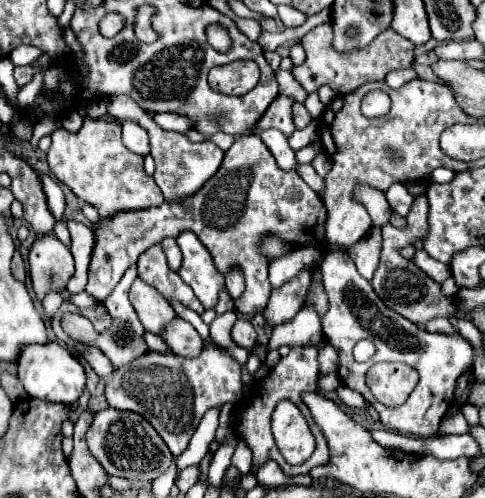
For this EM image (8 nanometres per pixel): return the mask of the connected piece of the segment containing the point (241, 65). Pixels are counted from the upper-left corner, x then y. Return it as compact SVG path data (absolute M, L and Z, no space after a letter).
M236 60L236 62L212 68L210 76L208 76L208 82L210 82L212 90L240 96L244 92L250 92L256 86L258 72L260 70L254 62Z

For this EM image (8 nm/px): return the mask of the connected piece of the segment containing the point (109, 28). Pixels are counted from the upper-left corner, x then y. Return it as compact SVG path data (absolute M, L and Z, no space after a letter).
M118 12L108 13L99 22L99 30L101 34L108 36L108 38L112 38L114 34L118 34L124 26L126 26L126 20L124 20Z

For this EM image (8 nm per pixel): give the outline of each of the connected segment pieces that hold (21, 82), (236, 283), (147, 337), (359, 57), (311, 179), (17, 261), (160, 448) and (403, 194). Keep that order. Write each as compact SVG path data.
M16 66L14 68L14 80L20 88L26 86L32 80L32 76L34 76L34 66Z
M236 270L232 274L228 274L226 276L226 288L228 288L230 296L234 300L238 300L242 296L242 292L244 292L244 278L242 278L242 274L236 272Z
M144 332L144 342L146 342L146 344L148 344L148 348L152 348L152 350L162 350L162 352L168 352L168 348L164 346L164 340L162 340L158 334Z
M320 24L302 38L302 48L306 52L306 62L294 68L292 74L306 92L316 92L322 84L328 84L338 96L344 96L366 82L384 80L390 70L410 68L414 62L414 44L406 38L400 38L400 34L396 34L392 28L380 34L372 42L372 46L364 50L354 50L350 54L340 54L332 48L332 24Z
M300 164L296 165L296 172L300 174L300 178L318 194L322 194L322 178L316 174L316 170L310 166L310 164Z
M15 251L11 261L11 273L16 280L24 282L27 276L27 270L24 265L24 260L19 251Z
M106 408L94 414L94 420L86 432L90 454L110 476L122 476L132 482L152 482L164 474L170 466L172 454L158 432L140 414Z
M392 184L390 190L386 192L386 198L390 202L390 208L394 212L400 212L402 216L408 214L408 210L410 210L410 206L414 202L412 194L408 194L408 190L404 190L404 184Z

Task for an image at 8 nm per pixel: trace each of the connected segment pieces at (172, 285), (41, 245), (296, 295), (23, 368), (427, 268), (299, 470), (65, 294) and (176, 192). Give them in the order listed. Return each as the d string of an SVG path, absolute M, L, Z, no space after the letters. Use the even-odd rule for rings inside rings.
M154 244L146 252L140 254L140 258L138 258L138 276L144 278L144 282L148 282L150 286L156 286L158 292L166 300L178 300L184 306L192 308L196 314L204 312L204 306L196 298L192 288L188 284L184 284L184 280L176 272L170 270L166 254L164 254L160 244Z
M46 234L32 244L30 276L38 300L42 300L48 290L58 290L66 286L72 274L72 254L54 234Z
M306 268L292 280L288 280L282 286L278 286L276 290L272 290L272 296L264 308L264 320L266 320L268 328L286 324L298 314L298 310L302 308L310 278L312 278L312 270Z
M54 342L44 346L26 346L26 350L18 358L18 378L32 398L66 406L74 404L86 386L86 372L80 360L74 354L70 354L64 346Z
M417 250L416 256L414 256L414 264L424 270L434 282L442 284L448 276L450 276L450 268L442 262L436 262L434 258L428 258L428 254L425 250Z
M318 344L290 346L290 354L284 356L284 358L280 358L280 362L268 372L266 378L256 380L256 382L252 384L252 394L250 394L244 402L240 402L240 404L236 406L236 410L234 410L234 414L236 414L236 416L234 416L234 420L236 420L234 432L236 432L236 436L238 436L240 440L244 440L244 442L248 444L248 448L250 448L252 454L254 454L254 458L252 458L252 470L250 470L252 476L256 474L256 468L258 468L260 464L264 464L268 458L276 460L278 466L280 466L280 468L284 470L284 474L288 474L288 476L308 474L314 466L320 466L320 464L326 464L326 462L328 462L330 456L328 456L326 438L324 438L322 430L318 428L318 424L314 422L314 418L310 416L308 406L302 402L302 394L304 394L304 392L318 392L318 376L320 376ZM280 400L292 400L292 402L300 408L300 412L304 412L304 418L308 420L310 430L312 430L312 434L314 434L314 438L316 438L316 450L314 450L312 458L306 460L306 462L300 464L300 466L290 466L290 464L284 462L284 458L280 456L280 451L276 446L276 442L274 442L272 430L270 430L270 414L272 414L272 410L276 408L276 404L278 404Z
M62 288L62 290L58 290L60 294L62 294L62 298L64 300L68 300L68 302L72 302L72 304L76 304L80 310L82 308L92 308L92 306L96 306L98 302L90 296L90 294L86 294L86 292L80 292L80 294L70 294L66 288Z
M112 96L112 98L104 98L108 112L118 118L132 118L134 122L140 122L140 126L144 126L150 134L150 144L152 144L152 158L156 162L156 174L154 180L158 184L158 188L162 190L166 200L180 200L186 198L188 194L194 194L196 190L200 190L200 186L212 178L212 174L216 174L224 152L214 144L214 142L190 142L184 134L180 132L170 132L160 128L154 118L140 110L140 106L136 106L136 102L132 102L132 98L128 96Z

